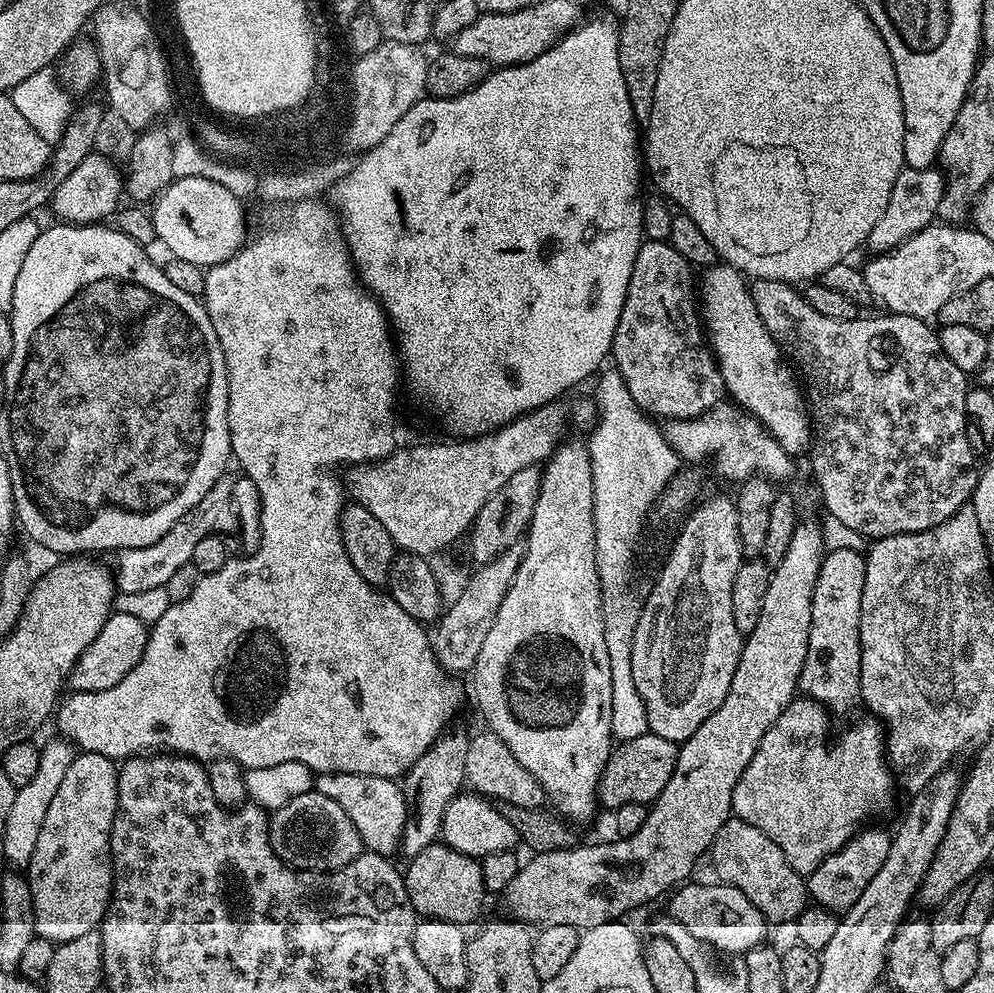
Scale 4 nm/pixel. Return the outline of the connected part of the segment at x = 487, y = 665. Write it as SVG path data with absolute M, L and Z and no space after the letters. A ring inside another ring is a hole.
M583 439L568 440L557 447L556 451L548 457L542 468L542 486L538 494L538 502L534 502L532 521L528 523L526 539L523 541L523 552L520 565L514 574L514 582L510 582L510 590L506 590L506 598L502 598L502 606L498 606L498 614L494 618L494 626L482 641L482 650L478 650L478 658L474 662L470 673L472 679L472 692L476 695L476 704L484 715L487 727L495 736L502 738L506 746L510 746L510 754L534 774L534 778L542 786L545 797L552 800L551 807L559 815L573 825L581 826L598 809L598 793L600 790L600 775L608 761L608 756L614 747L614 737L610 718L610 654L606 654L606 634L604 633L604 597L600 591L600 575L596 561L596 527L594 526L594 474L590 466L588 445Z

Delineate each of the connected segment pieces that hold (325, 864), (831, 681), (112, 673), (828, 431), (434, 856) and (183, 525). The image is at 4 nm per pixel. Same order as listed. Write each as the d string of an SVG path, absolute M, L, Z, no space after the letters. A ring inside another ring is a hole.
M315 790L294 798L271 813L268 844L288 867L306 872L333 872L358 858L362 851L358 830L354 822L346 818L342 806L338 806L334 798Z
M834 548L825 551L824 561L814 584L814 602L810 606L810 638L804 665L800 671L799 691L816 700L831 713L848 712L860 700L860 607L862 586L866 586L866 556L859 548Z
M113 611L106 626L102 626L98 638L94 638L94 642L90 642L90 646L86 646L86 650L78 658L67 678L67 687L72 692L97 692L118 686L118 682L122 682L122 678L126 678L126 674L130 674L130 670L134 670L134 666L142 658L149 631L149 625L144 625L134 613Z
M757 280L750 284L755 309L762 324L766 326L770 337L780 351L790 361L793 369L802 381L803 391L806 393L808 411L811 413L812 441L812 472L816 475L816 482L820 486L820 496L824 499L825 513L838 518L842 526L850 526L859 536L875 542L883 536L893 536L903 532L921 532L930 530L946 518L950 518L959 508L965 507L972 499L972 492L976 489L978 467L976 460L978 453L970 446L970 438L966 438L966 394L970 387L969 377L946 354L940 345L937 329L931 328L928 320L919 320L913 316L898 316L883 314L884 316L868 316L854 320L839 320L826 318L826 314L818 314L810 302L806 302L803 291L799 287L790 285L784 280Z
M443 842L426 846L422 854L407 861L404 885L412 903L412 909L429 920L445 920L461 926L468 923L480 912L486 893L482 882L480 860L449 848Z
M205 502L196 508L191 508L186 514L182 514L182 518L174 522L174 526L170 526L170 530L162 534L162 538L158 538L158 542L150 546L123 549L117 555L120 557L116 560L116 568L114 567L117 589L121 593L129 592L130 595L136 596L139 592L152 592L155 588L163 589L167 586L170 577L176 571L182 570L182 566L191 564L194 546L198 546L200 539L215 529L212 527L216 524L216 512L210 505L211 503Z

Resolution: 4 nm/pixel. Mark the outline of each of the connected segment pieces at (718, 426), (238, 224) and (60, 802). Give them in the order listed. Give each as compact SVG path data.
M732 402L716 404L695 420L669 420L662 431L681 461L713 460L717 470L733 482L749 480L751 476L767 476L773 482L781 482L792 472L793 457L778 444L758 417Z
M176 176L172 184L156 197L150 213L157 241L161 245L164 243L175 259L211 266L229 260L249 239L250 227L244 221L244 208L245 201L226 190L226 186L210 182L210 178Z
M80 752L70 762L58 794L50 801L50 810L46 810L46 819L42 821L42 830L38 834L38 846L30 858L26 875L32 887L32 909L36 919L36 935L52 941L53 944L65 944L87 932L99 929L108 912L112 900L112 847L110 834L114 814L118 810L118 771L117 761L97 752Z

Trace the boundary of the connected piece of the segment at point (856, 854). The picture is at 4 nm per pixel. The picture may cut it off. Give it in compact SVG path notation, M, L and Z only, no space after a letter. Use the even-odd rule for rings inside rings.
M867 828L857 832L850 842L846 842L846 846L842 846L842 850L825 858L807 877L806 891L819 907L829 908L837 914L850 911L854 902L862 898L862 890L870 886L874 874L878 874L882 862L886 862L886 854L890 854L891 835L880 828Z

